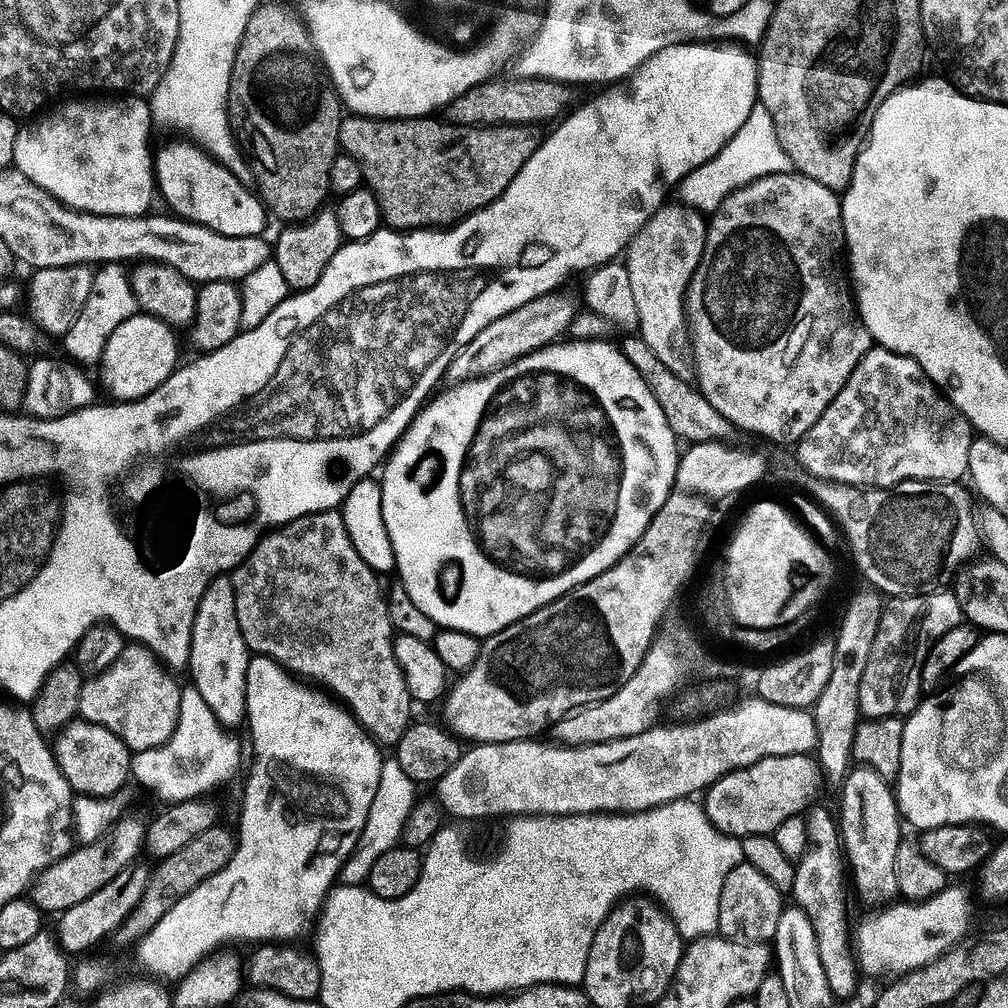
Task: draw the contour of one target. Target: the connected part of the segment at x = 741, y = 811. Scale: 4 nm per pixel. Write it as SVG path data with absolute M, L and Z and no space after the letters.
M811 755L779 756L754 762L749 768L739 768L707 789L703 797L704 812L719 832L728 836L743 838L746 836L771 836L790 818L807 813L817 803L816 795L820 787L826 784L826 777L817 761Z

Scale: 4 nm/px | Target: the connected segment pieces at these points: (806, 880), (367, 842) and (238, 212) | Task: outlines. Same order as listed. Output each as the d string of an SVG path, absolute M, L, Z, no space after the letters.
M816 806L807 813L808 823L808 852L796 865L796 877L794 878L794 890L791 895L795 905L802 908L811 918L816 932L818 950L824 971L828 976L828 984L835 999L839 1001L850 999L858 990L859 965L852 947L852 930L848 928L848 914L846 912L846 894L848 888L844 885L844 868L846 872L846 857L842 849L840 831L837 819L827 812L826 809Z
M394 758L385 759L382 766L382 778L378 782L378 794L374 798L374 806L370 806L370 818L366 822L366 830L362 830L362 838L358 842L352 859L344 863L340 870L340 880L348 884L363 885L367 881L370 870L374 870L374 862L382 858L391 848L397 847L403 838L403 827L411 816L418 801L418 785L406 778L402 766Z
M186 142L168 146L161 153L159 151L154 162L157 187L170 206L169 211L179 219L204 225L227 237L264 236L270 218L259 195L199 145Z

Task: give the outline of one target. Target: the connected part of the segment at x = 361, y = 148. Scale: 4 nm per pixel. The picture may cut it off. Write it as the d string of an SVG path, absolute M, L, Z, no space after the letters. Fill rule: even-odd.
M348 114L340 121L340 147L353 160L355 160L364 171L364 184L372 189L382 206L384 224L389 229L398 232L422 232L425 230L443 230L451 228L453 224L473 216L475 212L481 212L488 208L493 202L502 198L506 190L518 178L518 174L526 166L528 159L536 153L538 139L531 127L518 124L501 124L494 128L463 128L457 124L450 124L440 118L425 118L422 120L371 120L368 116Z

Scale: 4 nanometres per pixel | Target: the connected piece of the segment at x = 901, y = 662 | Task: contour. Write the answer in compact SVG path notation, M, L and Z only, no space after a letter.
M942 591L892 598L885 603L878 638L874 638L874 650L870 650L870 662L866 662L866 674L862 674L860 714L863 719L907 718L920 704L925 691L924 667L932 648L946 638L950 630L965 623L964 611L955 591Z

